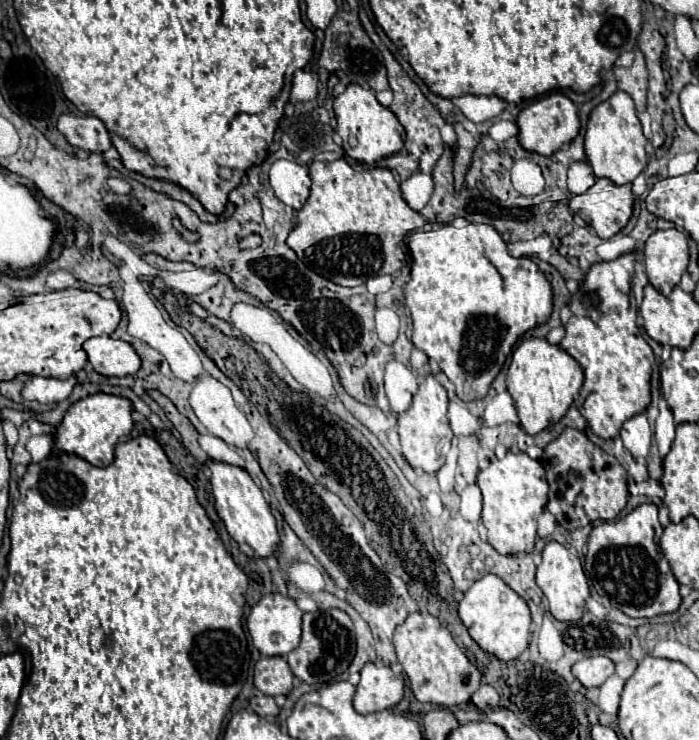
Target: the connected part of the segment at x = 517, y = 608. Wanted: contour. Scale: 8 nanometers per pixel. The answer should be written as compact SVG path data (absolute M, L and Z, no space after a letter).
M486 574L476 580L458 606L458 616L468 628L468 634L474 642L488 654L496 656L502 662L516 660L530 642L530 610L528 604L510 590L498 576Z

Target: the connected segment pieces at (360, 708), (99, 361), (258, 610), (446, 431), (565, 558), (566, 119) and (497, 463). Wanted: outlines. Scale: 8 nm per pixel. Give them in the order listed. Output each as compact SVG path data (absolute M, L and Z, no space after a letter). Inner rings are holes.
M368 662L360 672L360 684L354 694L358 714L374 714L396 706L404 696L404 678L388 666Z
M96 336L84 342L88 362L102 376L128 376L140 368L140 358L134 348L124 340L110 336Z
M270 592L270 594L262 596L262 600L252 608L250 616L246 618L246 626L248 626L248 632L252 636L254 646L262 654L266 654L266 656L286 656L300 642L302 610L296 606L296 602L290 596L284 596L280 592Z
M432 374L422 378L418 392L414 394L414 402L410 410L398 416L398 434L400 434L402 454L412 468L418 468L426 474L434 474L444 466L446 454L450 450L450 442L454 436L446 418L446 408L448 408L448 396L446 396L446 390L440 386L440 382Z
M548 542L542 552L542 564L536 572L536 582L542 588L544 596L548 598L548 608L552 616L560 622L578 622L586 612L586 600L590 596L588 578L582 570L580 558L574 556L566 546L558 542Z
M554 92L546 98L542 98L542 100L536 100L530 106L526 106L518 114L516 124L518 124L520 146L528 152L536 152L536 154L542 154L542 156L550 156L550 154L558 152L560 146L574 140L578 136L578 130L580 130L580 120L578 120L574 102L560 92Z
M508 452L502 460L492 460L484 470L480 470L478 488L484 496L482 522L488 528L488 542L496 552L532 552L538 536L538 516L548 504L548 482L542 464L524 452Z

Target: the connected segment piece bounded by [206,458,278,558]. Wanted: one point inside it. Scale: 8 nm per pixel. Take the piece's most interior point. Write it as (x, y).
(239, 501)

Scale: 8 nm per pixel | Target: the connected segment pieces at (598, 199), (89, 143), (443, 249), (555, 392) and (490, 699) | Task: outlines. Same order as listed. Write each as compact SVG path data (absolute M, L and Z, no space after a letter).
M600 178L584 194L572 196L568 206L576 216L592 226L600 238L612 238L632 216L634 196L630 188L630 184L618 186L608 178Z
M62 114L58 118L58 130L74 148L82 148L88 152L106 152L112 146L104 122L96 116Z
M453 221L440 230L420 230L408 236L408 248L412 254L412 272L404 294L414 320L414 346L438 362L456 386L460 400L472 402L486 398L492 380L504 366L516 340L536 324L548 322L552 314L548 280L530 258L512 258L502 236L488 224Z
M546 338L522 340L512 354L512 362L506 376L506 386L516 402L520 424L532 436L556 424L566 414L566 410L578 396L582 382L584 372L580 364L560 346L548 344Z
M482 684L472 696L472 704L478 710L486 712L486 710L492 710L492 708L496 708L500 704L500 696L498 696L496 688L492 688L490 684Z

